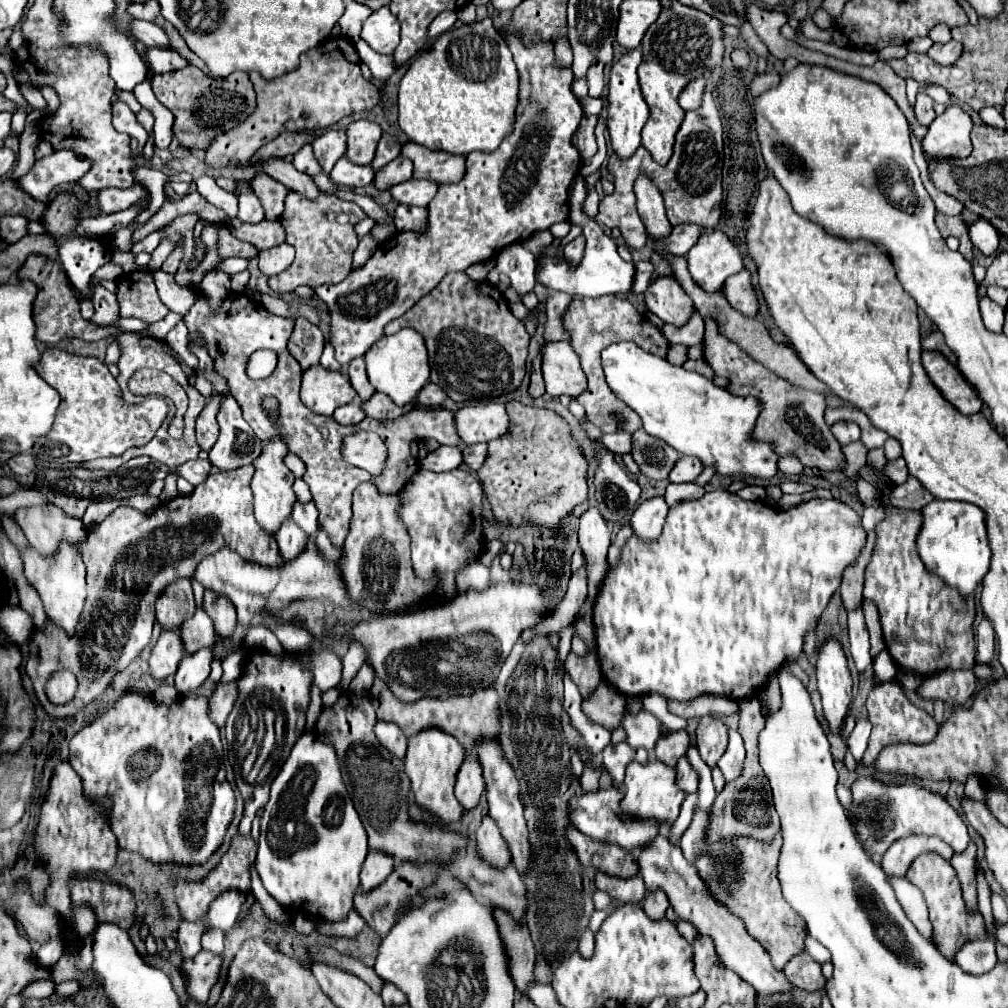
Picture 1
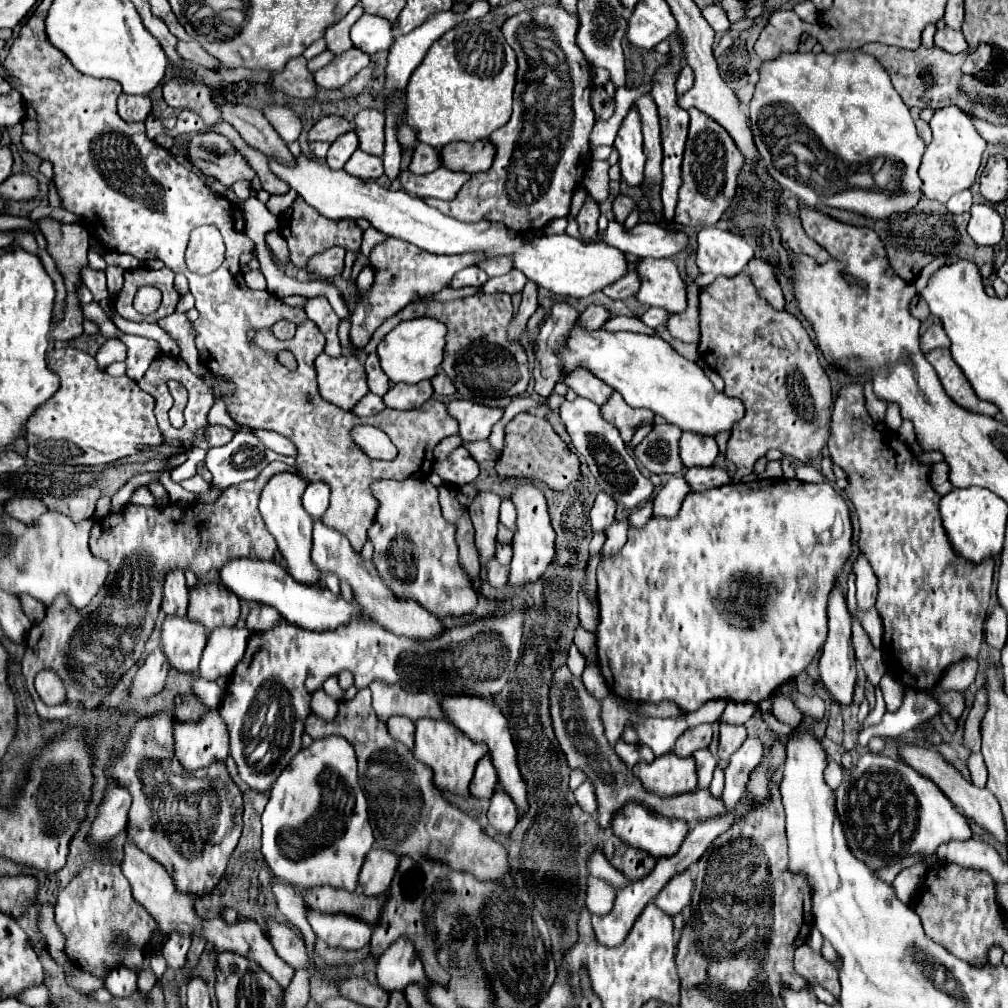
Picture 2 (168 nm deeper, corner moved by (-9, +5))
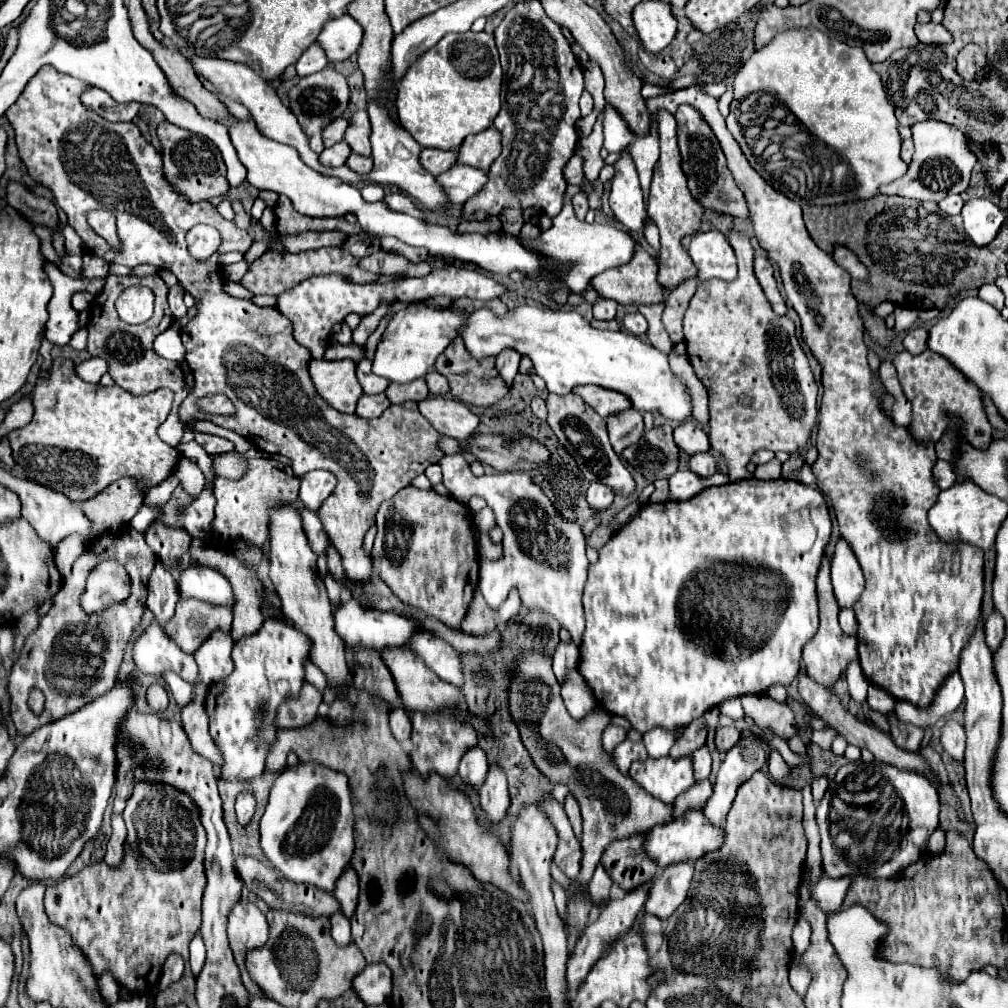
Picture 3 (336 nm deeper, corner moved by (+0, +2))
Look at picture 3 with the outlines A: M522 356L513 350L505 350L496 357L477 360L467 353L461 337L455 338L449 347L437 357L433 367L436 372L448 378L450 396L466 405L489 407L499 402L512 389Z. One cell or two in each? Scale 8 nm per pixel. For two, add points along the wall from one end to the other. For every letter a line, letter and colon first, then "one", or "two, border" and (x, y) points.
A: two, border (496, 357), (494, 360), (495, 370), (509, 389)

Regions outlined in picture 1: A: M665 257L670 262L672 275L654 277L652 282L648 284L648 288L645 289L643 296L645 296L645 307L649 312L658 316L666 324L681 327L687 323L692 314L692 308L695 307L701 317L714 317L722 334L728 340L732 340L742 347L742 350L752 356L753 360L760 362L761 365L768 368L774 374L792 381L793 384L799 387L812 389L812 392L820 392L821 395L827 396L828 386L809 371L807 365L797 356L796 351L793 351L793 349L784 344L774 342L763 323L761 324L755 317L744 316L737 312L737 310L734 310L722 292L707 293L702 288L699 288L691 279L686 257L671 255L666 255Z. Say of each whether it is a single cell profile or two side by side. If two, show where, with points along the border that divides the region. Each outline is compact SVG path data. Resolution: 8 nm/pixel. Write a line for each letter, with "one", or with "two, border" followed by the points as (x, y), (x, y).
A: two, border (673, 275), (684, 291), (694, 306)

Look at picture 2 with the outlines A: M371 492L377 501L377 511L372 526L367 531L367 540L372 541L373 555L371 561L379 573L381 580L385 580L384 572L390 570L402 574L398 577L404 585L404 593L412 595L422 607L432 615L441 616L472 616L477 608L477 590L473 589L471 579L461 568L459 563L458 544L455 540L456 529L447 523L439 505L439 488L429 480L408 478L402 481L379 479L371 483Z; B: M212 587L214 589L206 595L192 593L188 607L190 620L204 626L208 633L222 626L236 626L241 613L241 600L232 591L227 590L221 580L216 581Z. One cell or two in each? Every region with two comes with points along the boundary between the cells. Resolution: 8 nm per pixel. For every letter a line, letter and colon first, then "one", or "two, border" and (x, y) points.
A: one
B: one

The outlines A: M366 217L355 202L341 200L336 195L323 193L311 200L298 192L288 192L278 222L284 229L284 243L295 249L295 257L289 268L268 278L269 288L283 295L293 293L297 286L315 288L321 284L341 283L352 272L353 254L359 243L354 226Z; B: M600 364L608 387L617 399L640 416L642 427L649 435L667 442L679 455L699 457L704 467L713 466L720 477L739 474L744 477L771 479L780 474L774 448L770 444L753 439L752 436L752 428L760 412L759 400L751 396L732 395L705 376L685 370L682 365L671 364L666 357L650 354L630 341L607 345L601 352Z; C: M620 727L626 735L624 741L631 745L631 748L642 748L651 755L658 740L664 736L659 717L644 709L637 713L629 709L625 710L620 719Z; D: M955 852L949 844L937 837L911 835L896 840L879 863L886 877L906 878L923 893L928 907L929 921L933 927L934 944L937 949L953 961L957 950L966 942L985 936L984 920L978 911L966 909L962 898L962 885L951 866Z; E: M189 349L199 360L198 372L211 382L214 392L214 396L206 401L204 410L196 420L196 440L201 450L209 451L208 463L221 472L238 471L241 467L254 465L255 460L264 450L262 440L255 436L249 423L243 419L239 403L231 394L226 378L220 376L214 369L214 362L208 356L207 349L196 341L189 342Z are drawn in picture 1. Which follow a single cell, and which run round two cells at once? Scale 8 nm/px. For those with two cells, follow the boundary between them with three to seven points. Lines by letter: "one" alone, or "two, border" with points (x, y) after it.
A: one
B: one
C: one
D: two, border (949, 862), (937, 853), (923, 852), (909, 864), (905, 874), (906, 877)
E: two, border (214, 395), (216, 394), (219, 397), (219, 407), (215, 416), (219, 433), (209, 451)

